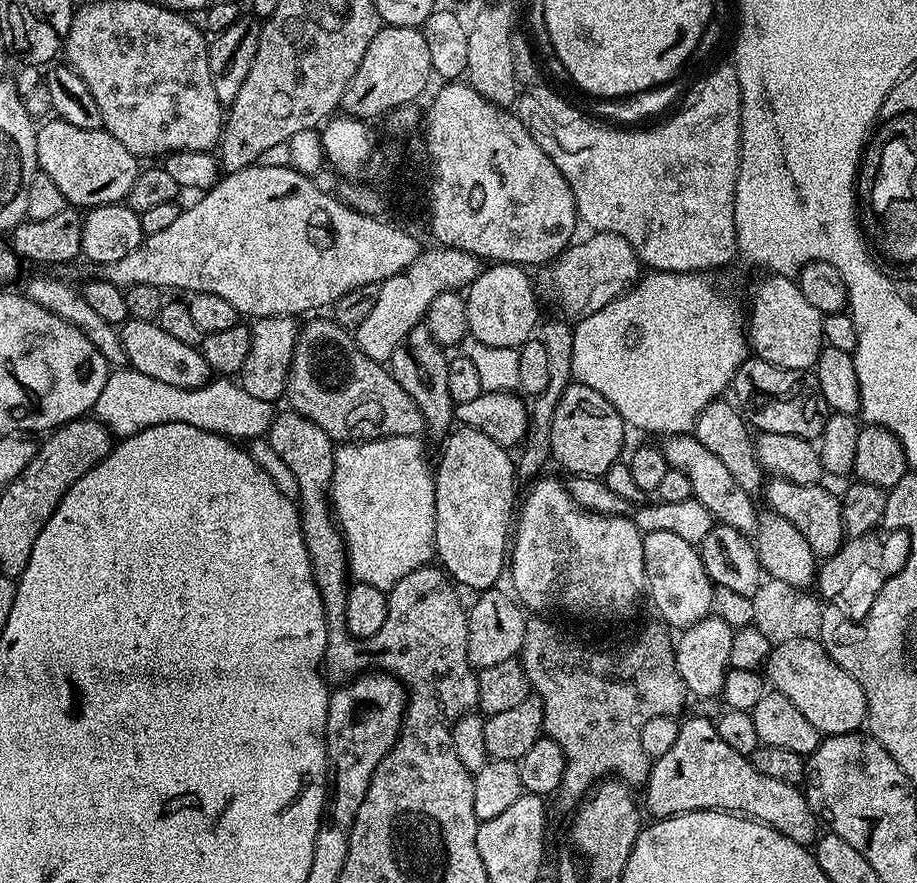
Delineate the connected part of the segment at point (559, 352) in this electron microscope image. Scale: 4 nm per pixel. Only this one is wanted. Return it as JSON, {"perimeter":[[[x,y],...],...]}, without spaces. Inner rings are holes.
{"perimeter":[[[558,317],[554,320],[547,320],[541,325],[540,339],[546,347],[546,355],[549,360],[549,381],[546,390],[533,399],[528,413],[528,430],[522,441],[521,454],[517,455],[515,466],[517,479],[522,482],[531,482],[537,479],[546,464],[551,461],[552,447],[550,446],[550,427],[554,418],[554,410],[562,394],[572,382],[573,368],[573,338],[575,331],[569,321]]]}

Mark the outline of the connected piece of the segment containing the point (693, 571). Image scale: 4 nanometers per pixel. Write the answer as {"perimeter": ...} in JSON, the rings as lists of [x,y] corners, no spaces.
{"perimeter":[[[666,530],[643,533],[643,538],[646,596],[652,599],[657,614],[665,620],[661,621],[669,629],[683,630],[705,620],[712,611],[714,585],[706,574],[706,566],[702,566],[699,547]]]}

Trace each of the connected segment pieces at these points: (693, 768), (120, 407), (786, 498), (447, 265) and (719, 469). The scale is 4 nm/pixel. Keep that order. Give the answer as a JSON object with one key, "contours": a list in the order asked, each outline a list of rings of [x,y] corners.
{"contours":[[[[704,716],[690,717],[677,730],[672,745],[660,757],[655,757],[643,792],[643,807],[646,812],[648,807],[652,818],[677,816],[680,812],[731,812],[759,820],[778,830],[778,834],[786,834],[786,838],[805,846],[815,845],[818,839],[816,814],[803,791],[795,784],[758,774],[751,759],[738,754],[738,750],[730,750],[718,738],[715,723]]],[[[131,366],[109,371],[108,381],[94,409],[95,419],[108,427],[113,437],[133,436],[150,426],[182,422],[216,432],[237,442],[251,442],[267,437],[274,419],[273,402],[250,398],[246,390],[232,378],[213,378],[200,388],[170,386],[158,382]]],[[[772,478],[762,489],[762,497],[764,496],[765,502],[768,503],[767,507],[779,514],[786,522],[790,522],[790,526],[796,526],[798,534],[806,538],[810,550],[821,561],[829,560],[844,545],[846,539],[840,496],[824,487],[823,483],[795,484],[789,480]]],[[[432,246],[429,252],[428,249],[421,251],[419,258],[410,262],[410,266],[406,266],[406,270],[394,274],[394,278],[385,280],[380,285],[378,303],[374,306],[374,310],[370,310],[370,315],[354,330],[357,346],[372,360],[391,361],[394,350],[404,342],[406,334],[410,334],[410,330],[421,327],[422,321],[428,315],[430,302],[434,302],[434,298],[438,298],[438,294],[443,292],[467,289],[468,285],[480,275],[481,271],[482,264],[477,257],[457,248]]],[[[695,435],[669,436],[663,441],[662,451],[668,467],[682,470],[682,474],[690,478],[694,499],[702,502],[706,510],[710,510],[713,521],[734,526],[734,530],[745,534],[755,533],[758,511],[756,512],[756,506],[752,502],[753,493],[742,490],[742,486],[734,482],[730,470],[726,470],[726,466],[722,466],[722,461],[710,454],[710,450],[706,450],[706,446],[702,446],[702,442],[698,442]]]]}

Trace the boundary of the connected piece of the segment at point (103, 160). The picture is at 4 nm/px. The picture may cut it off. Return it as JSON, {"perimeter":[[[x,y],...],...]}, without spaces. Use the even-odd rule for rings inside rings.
{"perimeter":[[[51,119],[36,129],[36,163],[39,171],[44,172],[46,178],[51,178],[58,190],[62,190],[65,201],[80,210],[116,206],[127,201],[130,188],[134,186],[134,180],[138,178],[142,167],[138,157],[130,154],[130,150],[126,150],[126,146],[122,146],[122,142],[104,131],[103,127],[70,126],[70,122],[65,120]]]}

